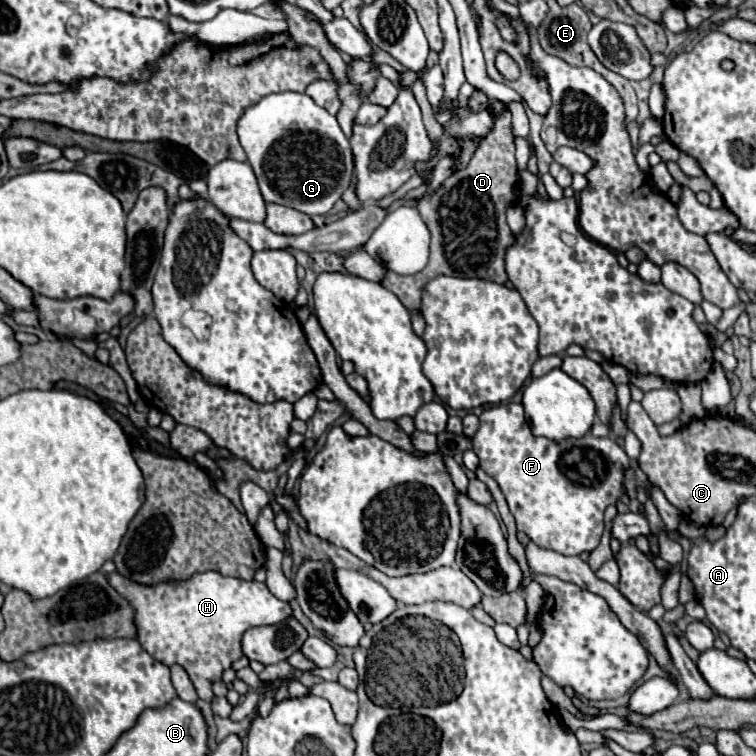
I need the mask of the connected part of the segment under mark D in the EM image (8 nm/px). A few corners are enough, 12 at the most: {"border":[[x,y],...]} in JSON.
{"border":[[510,110],[418,202],[428,266],[380,282],[408,310],[432,278],[508,280],[520,186]]}

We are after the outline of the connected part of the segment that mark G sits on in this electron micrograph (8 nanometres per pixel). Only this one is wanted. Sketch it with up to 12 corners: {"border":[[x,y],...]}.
{"border":[[298,92],[238,122],[266,202],[328,214],[350,186],[336,116]]}

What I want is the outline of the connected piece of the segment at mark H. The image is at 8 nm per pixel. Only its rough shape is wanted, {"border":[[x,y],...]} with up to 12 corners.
{"border":[[110,572],[136,640],[198,698],[248,628],[292,616],[266,584],[196,572],[144,586]]}

